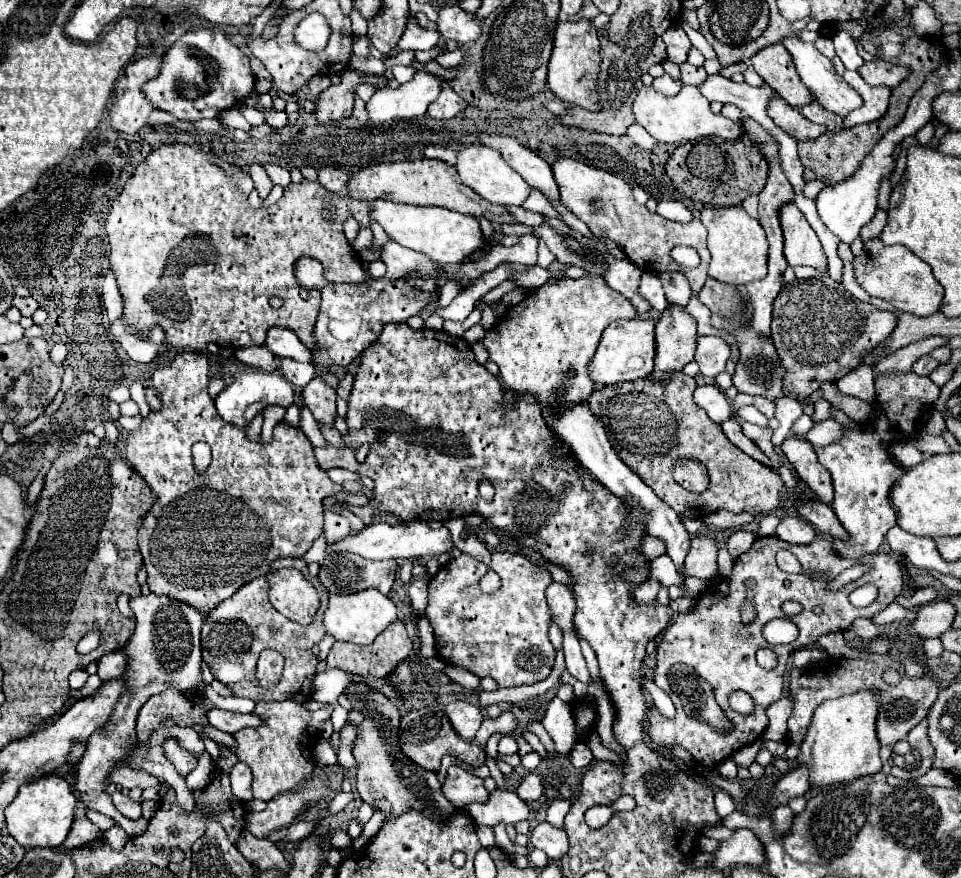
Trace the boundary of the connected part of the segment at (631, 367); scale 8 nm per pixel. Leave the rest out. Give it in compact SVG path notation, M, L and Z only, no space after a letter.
M635 318L613 322L607 330L603 330L597 352L589 362L589 376L593 378L593 388L601 390L605 386L647 378L653 372L653 356L655 356L655 334L651 320Z

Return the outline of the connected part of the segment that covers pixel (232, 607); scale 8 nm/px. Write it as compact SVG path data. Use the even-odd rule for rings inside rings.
M279 558L273 562L273 568L297 568L305 578L311 580L315 590L321 596L321 608L309 626L301 626L283 614L279 614L271 602L269 602L269 582L267 578L257 578L247 582L243 588L237 590L231 598L221 602L211 614L207 614L201 630L201 646L203 646L203 660L209 664L213 676L229 686L235 696L241 698L251 698L258 701L283 701L295 700L295 702L305 702L311 694L311 684L315 678L315 666L317 666L317 656L313 656L311 648L319 644L325 638L325 626L323 626L323 612L327 608L327 598L329 594L321 588L321 582L315 576L309 576L305 560L301 558ZM273 648L277 650L285 659L283 674L279 678L279 684L273 688L263 688L259 686L255 678L255 668L257 668L257 658L261 650Z

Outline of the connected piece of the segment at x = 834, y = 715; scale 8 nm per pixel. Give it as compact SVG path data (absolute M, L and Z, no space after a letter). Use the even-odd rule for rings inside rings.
M863 690L851 696L825 700L815 708L809 732L801 742L801 752L795 758L797 766L809 768L809 778L813 788L853 782L857 778L877 774L881 770L883 766L879 758L881 744L875 734L877 706L879 706L877 694Z

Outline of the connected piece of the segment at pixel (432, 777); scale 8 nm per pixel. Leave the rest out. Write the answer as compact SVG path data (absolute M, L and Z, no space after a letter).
M351 684L347 694L353 708L359 708L365 714L365 722L359 726L353 744L353 756L357 760L355 784L363 802L379 810L385 820L393 820L409 810L419 810L421 814L427 814L427 818L433 818L433 822L445 824L459 808L443 796L435 772L415 766L415 762L409 762L409 758L405 758L405 754L399 750L397 730L401 716L395 704L365 684Z

